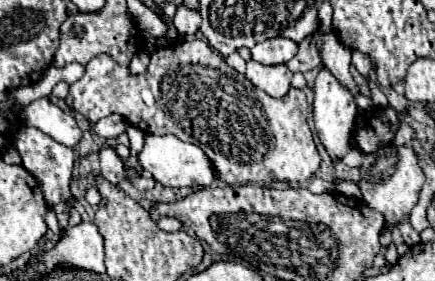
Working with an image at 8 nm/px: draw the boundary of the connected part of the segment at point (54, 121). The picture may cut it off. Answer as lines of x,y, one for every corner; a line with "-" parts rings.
47,97
23,107
23,123
41,129
45,135
67,147
75,147
83,139
83,131
79,129
75,117
53,105

